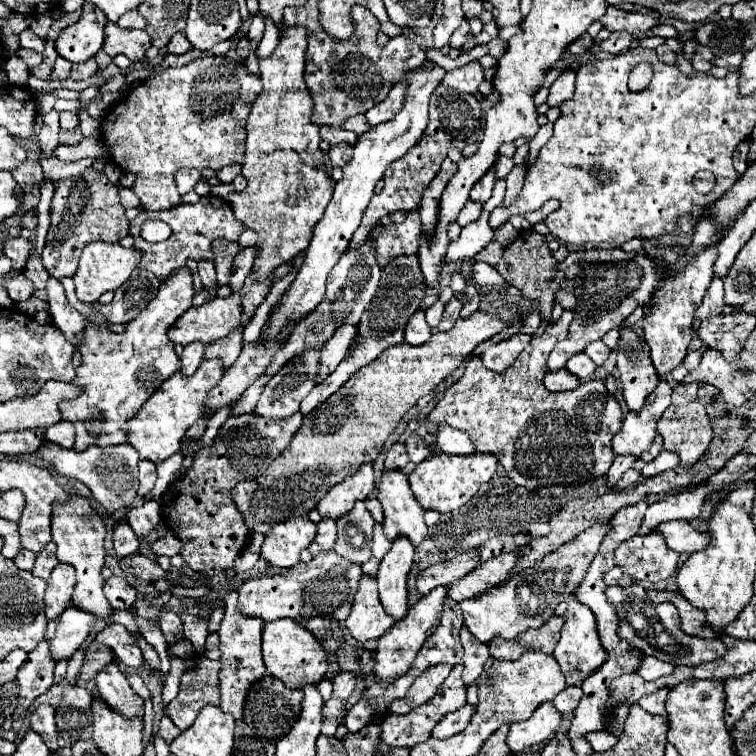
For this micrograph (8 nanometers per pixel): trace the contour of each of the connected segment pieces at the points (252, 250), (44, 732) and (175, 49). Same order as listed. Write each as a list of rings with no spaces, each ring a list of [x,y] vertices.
[[[247,246],[237,254],[237,258],[233,262],[233,274],[229,278],[229,286],[233,288],[233,292],[237,292],[243,286],[247,274],[251,272],[251,266],[253,266],[257,254],[259,254],[259,248],[255,248],[255,246]]]
[[[41,704],[37,710],[31,714],[31,728],[43,736],[47,746],[57,752],[57,730],[55,730],[55,708],[51,704]]]
[[[177,32],[177,34],[169,40],[169,44],[167,44],[167,52],[169,52],[169,54],[185,54],[187,50],[191,50],[191,44],[189,44],[189,40],[185,38],[183,32]]]

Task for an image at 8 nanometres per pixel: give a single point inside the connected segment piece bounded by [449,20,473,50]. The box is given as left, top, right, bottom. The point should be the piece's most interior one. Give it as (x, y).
(462, 34)

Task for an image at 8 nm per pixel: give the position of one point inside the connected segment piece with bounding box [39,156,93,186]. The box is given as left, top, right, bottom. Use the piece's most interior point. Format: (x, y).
(53, 168)

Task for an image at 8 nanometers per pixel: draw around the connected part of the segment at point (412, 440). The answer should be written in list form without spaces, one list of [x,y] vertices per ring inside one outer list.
[[[415,432],[407,438],[405,448],[407,448],[407,454],[409,454],[409,458],[411,458],[413,464],[419,464],[421,460],[425,460],[433,452],[433,446],[427,444],[425,438],[419,436],[419,434],[415,434]]]

